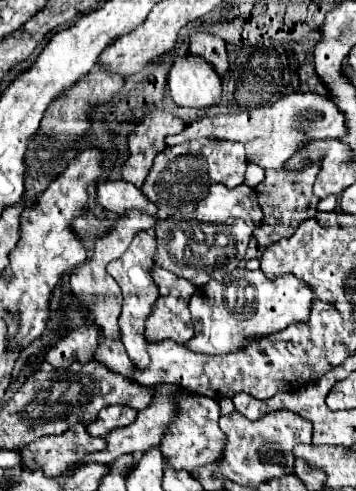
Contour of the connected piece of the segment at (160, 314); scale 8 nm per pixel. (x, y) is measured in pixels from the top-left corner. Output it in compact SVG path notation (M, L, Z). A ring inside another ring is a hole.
M154 267L152 277L154 277L154 283L158 285L158 301L154 303L154 309L152 309L150 317L146 319L146 329L144 329L146 339L152 343L164 341L164 339L172 339L176 343L188 343L194 333L190 311L188 311L190 297L194 295L194 285L186 279L176 277L172 271L166 271L162 267Z

